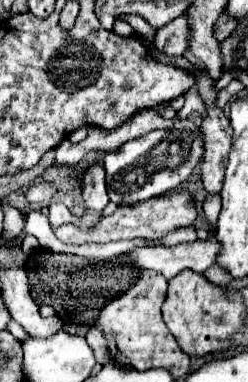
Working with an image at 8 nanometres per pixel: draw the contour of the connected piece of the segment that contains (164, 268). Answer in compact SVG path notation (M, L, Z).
M213 234L207 240L195 240L189 244L177 244L171 248L139 246L121 256L127 262L135 264L137 268L157 270L169 280L185 268L193 272L205 272L215 264L217 252L219 252L219 238Z

